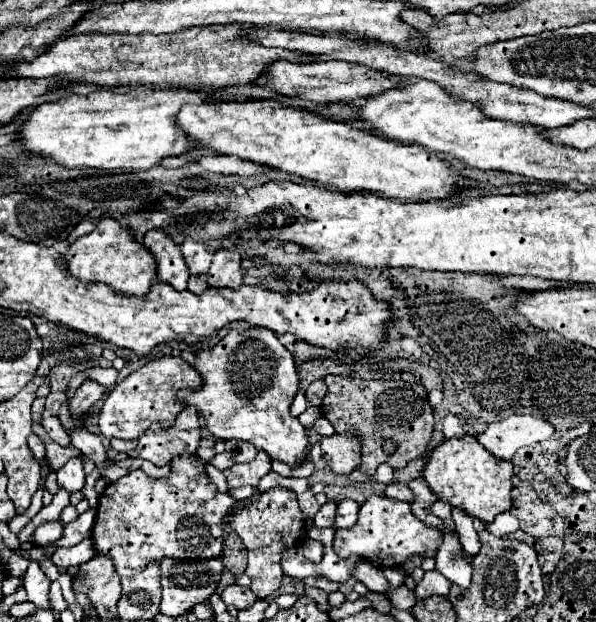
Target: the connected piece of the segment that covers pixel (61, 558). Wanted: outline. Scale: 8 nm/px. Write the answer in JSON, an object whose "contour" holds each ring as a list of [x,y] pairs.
{"contour":[[[85,538],[77,546],[59,548],[51,558],[57,564],[57,568],[71,568],[71,566],[81,566],[81,564],[89,562],[95,554],[97,554],[97,550],[93,546],[93,540]]]}

